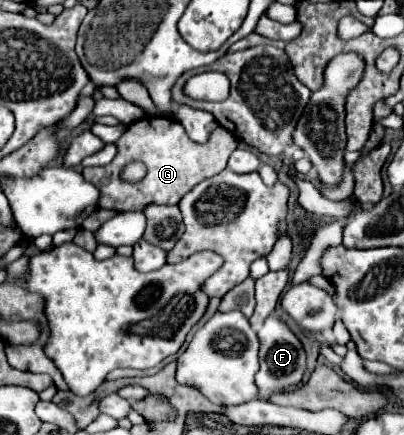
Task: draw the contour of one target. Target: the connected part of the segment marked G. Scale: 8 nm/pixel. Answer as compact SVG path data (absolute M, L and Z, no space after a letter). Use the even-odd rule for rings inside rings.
M145 116L133 122L117 140L119 152L113 158L113 162L99 168L83 168L83 178L101 190L101 208L127 212L143 210L149 204L179 204L183 194L189 192L195 184L199 184L203 178L211 178L213 174L225 170L227 160L237 146L237 138L221 126L213 130L211 138L205 144L199 144L185 134L183 126L177 120L167 116ZM133 160L141 160L147 164L147 176L141 182L129 184L123 182L119 174L123 166Z

